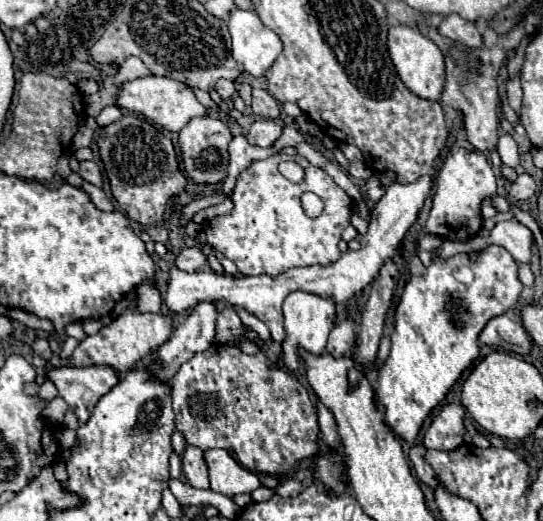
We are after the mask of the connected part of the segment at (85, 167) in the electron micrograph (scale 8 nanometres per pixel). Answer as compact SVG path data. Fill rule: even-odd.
M87 160L87 162L81 162L81 168L79 168L79 176L85 180L85 182L91 182L93 186L103 186L103 178L101 178L101 172L97 168L95 162Z

